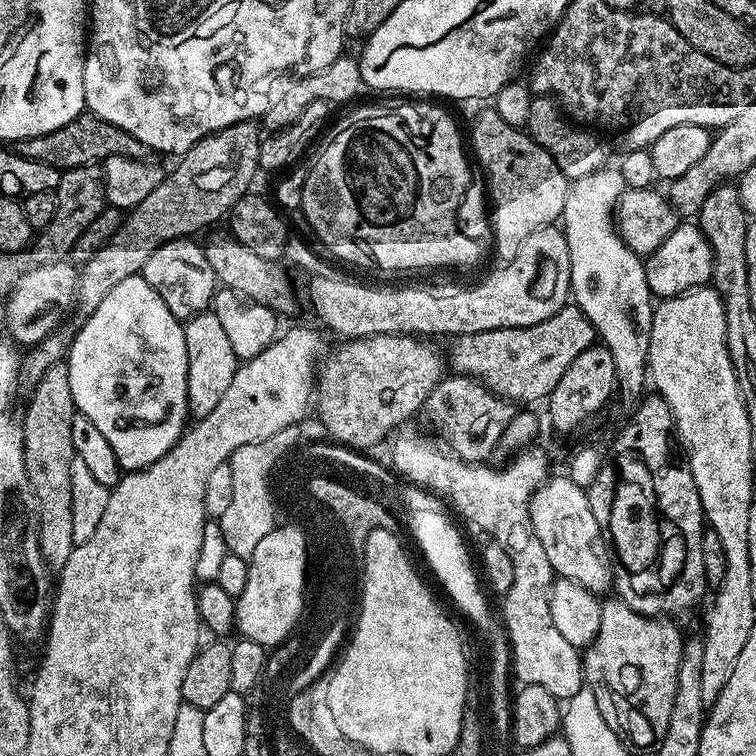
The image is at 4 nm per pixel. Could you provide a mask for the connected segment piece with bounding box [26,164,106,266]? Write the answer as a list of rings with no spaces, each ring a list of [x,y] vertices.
[[[87,164],[61,171],[55,193],[54,218],[50,218],[50,226],[39,229],[38,235],[27,249],[29,265],[47,264],[57,258],[67,257],[74,242],[78,242],[82,230],[86,230],[86,226],[90,226],[90,222],[94,222],[94,218],[102,214],[106,206],[103,167]]]

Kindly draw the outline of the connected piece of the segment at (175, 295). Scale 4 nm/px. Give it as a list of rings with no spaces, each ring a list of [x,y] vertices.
[[[185,238],[158,246],[158,250],[154,250],[150,258],[146,258],[142,273],[144,280],[150,282],[154,290],[158,290],[158,298],[162,298],[164,303],[164,311],[174,314],[181,322],[199,312],[209,311],[218,287],[214,270],[210,270],[210,262],[206,262],[204,249],[199,243],[196,245],[196,242],[195,239]]]

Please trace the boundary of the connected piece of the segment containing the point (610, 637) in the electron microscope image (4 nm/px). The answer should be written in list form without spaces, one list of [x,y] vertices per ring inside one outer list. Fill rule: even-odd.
[[[619,598],[605,599],[602,604],[602,626],[598,626],[598,634],[594,638],[594,642],[583,649],[582,667],[584,670],[584,679],[587,687],[594,690],[594,698],[598,702],[598,710],[602,714],[602,718],[606,718],[606,726],[610,726],[610,730],[614,730],[614,734],[618,734],[621,740],[633,750],[639,748],[649,748],[655,750],[659,748],[660,743],[666,738],[667,727],[670,726],[670,712],[674,710],[674,698],[678,690],[678,666],[684,657],[685,637],[680,637],[680,632],[671,624],[671,619],[661,618],[659,616],[643,616],[641,612],[635,612],[628,604]]]

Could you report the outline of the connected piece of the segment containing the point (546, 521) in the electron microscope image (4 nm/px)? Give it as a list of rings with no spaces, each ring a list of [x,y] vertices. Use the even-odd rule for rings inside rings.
[[[553,475],[551,479],[540,485],[530,502],[530,520],[534,522],[534,534],[542,542],[542,547],[546,549],[546,558],[550,558],[550,566],[557,577],[573,580],[582,585],[586,590],[597,594],[604,594],[604,591],[613,587],[612,564],[610,556],[604,553],[606,540],[602,535],[602,524],[596,521],[596,512],[592,509],[592,504],[588,501],[588,492],[579,488],[574,481],[569,480],[567,475]]]

